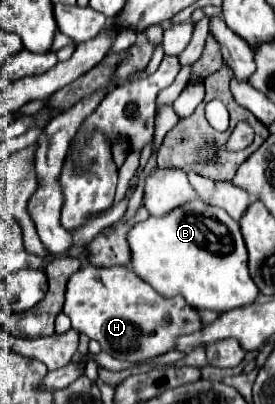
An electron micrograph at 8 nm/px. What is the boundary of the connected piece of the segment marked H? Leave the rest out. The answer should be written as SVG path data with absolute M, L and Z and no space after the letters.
M83 265L77 273L71 275L67 283L67 295L65 295L65 315L71 319L73 329L79 333L85 333L89 339L95 339L101 343L101 349L109 353L115 359L131 361L135 365L143 365L153 357L159 357L167 351L173 351L177 345L177 339L181 335L189 335L195 331L201 331L203 323L199 317L199 311L187 305L183 297L163 297L161 293L155 293L151 285L143 283L129 267L93 267Z

